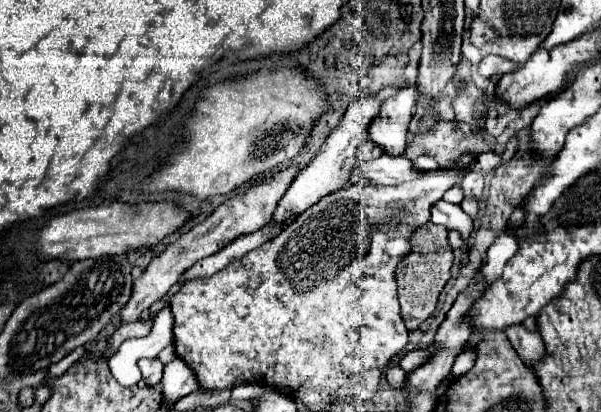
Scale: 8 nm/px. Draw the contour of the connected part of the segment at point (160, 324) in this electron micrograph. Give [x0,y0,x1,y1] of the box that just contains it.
[107,308,173,386]

